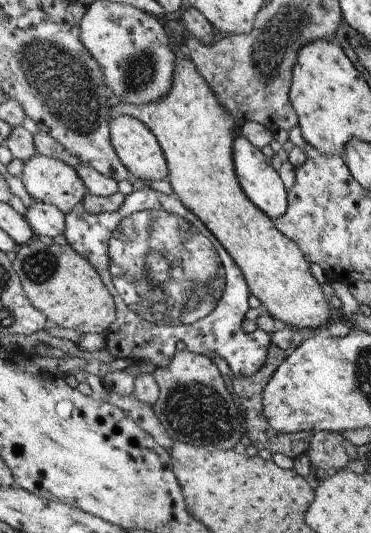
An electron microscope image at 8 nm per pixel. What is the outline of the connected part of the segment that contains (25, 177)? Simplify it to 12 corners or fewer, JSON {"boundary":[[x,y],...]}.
{"boundary":[[44,155],[18,177],[32,200],[64,214],[87,193],[74,168]]}

